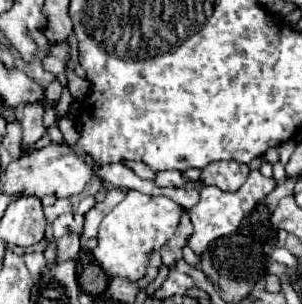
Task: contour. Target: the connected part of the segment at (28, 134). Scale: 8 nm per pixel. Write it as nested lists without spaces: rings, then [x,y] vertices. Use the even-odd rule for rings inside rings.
[[[22,106],[18,112],[18,118],[20,118],[20,124],[22,124],[22,144],[20,144],[20,154],[26,154],[26,150],[38,142],[46,128],[42,124],[42,114],[44,114],[44,108],[42,106]]]

